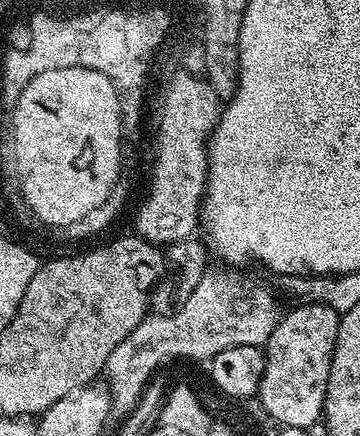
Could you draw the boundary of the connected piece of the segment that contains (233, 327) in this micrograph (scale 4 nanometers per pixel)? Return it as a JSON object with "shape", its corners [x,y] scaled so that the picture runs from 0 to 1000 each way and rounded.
{"shape":[[[633,615],[617,617],[628,619],[581,617],[528,686],[481,716],[439,716],[431,729],[397,729],[392,743],[319,798],[289,851],[292,865],[306,865],[300,892],[319,943],[369,943],[408,878],[453,837],[447,830],[469,821],[508,812],[517,821],[572,830],[661,791],[736,796],[783,722],[761,688],[764,677],[683,633],[639,624]]]}

